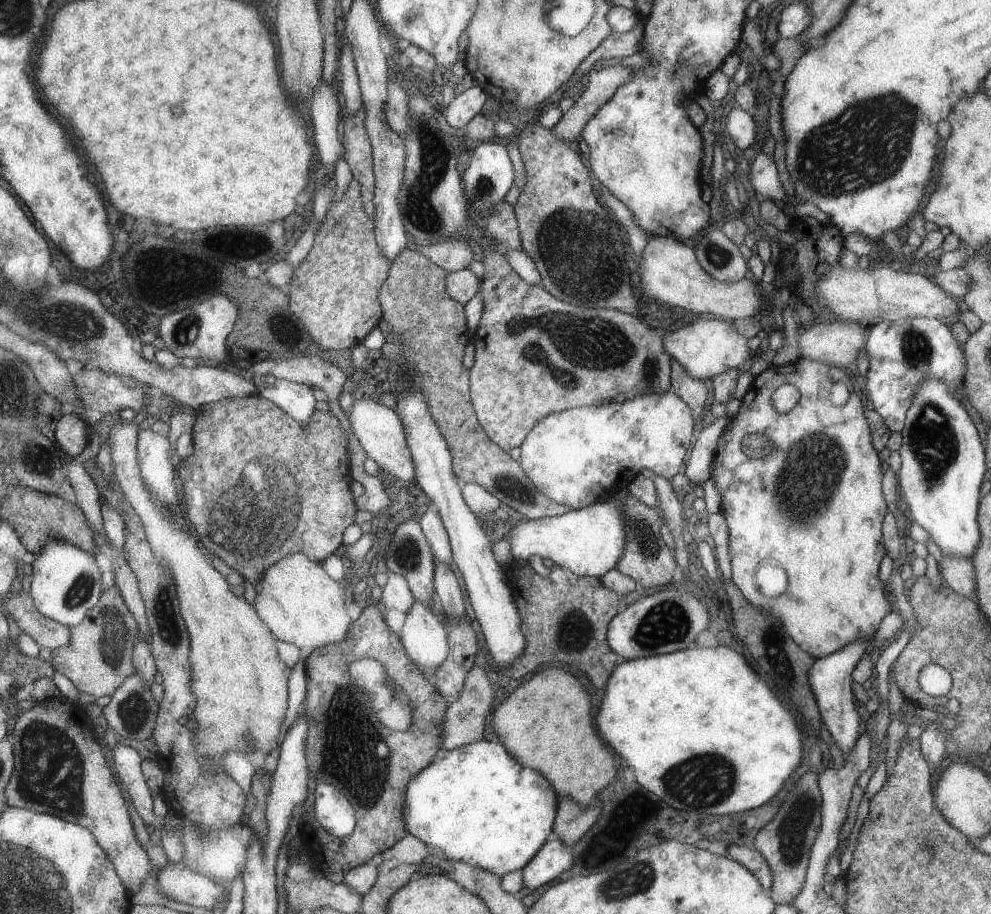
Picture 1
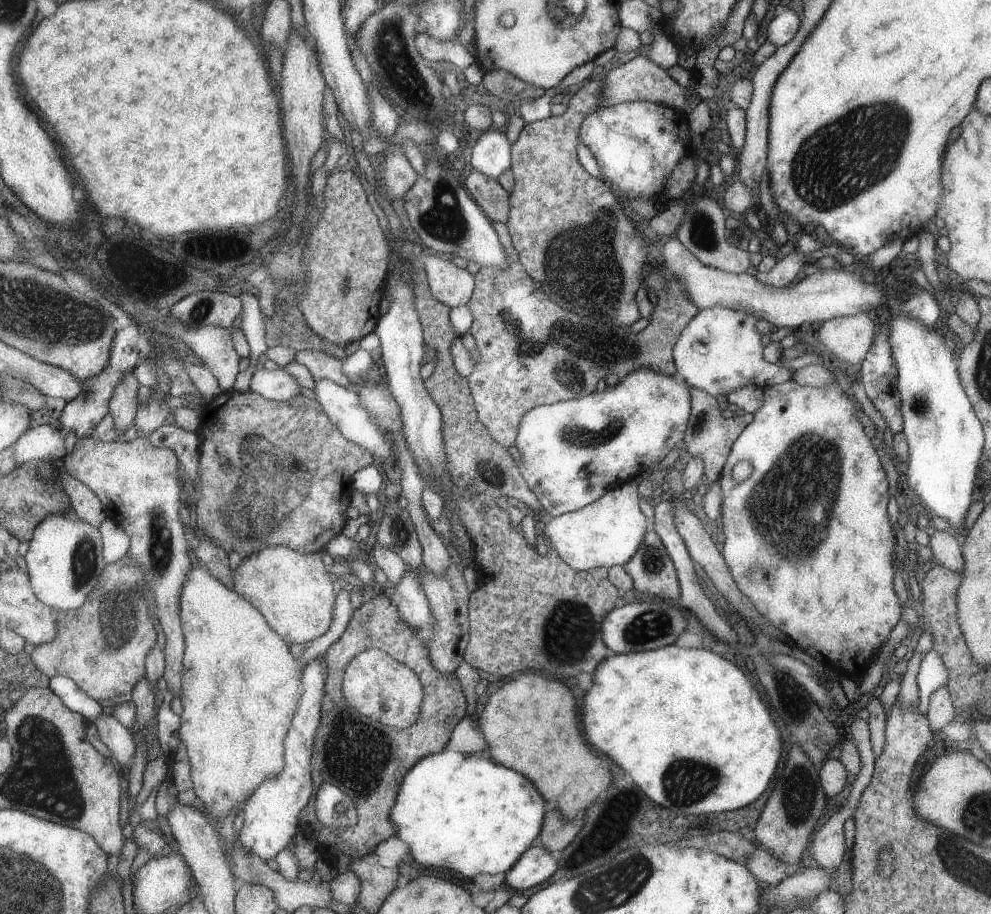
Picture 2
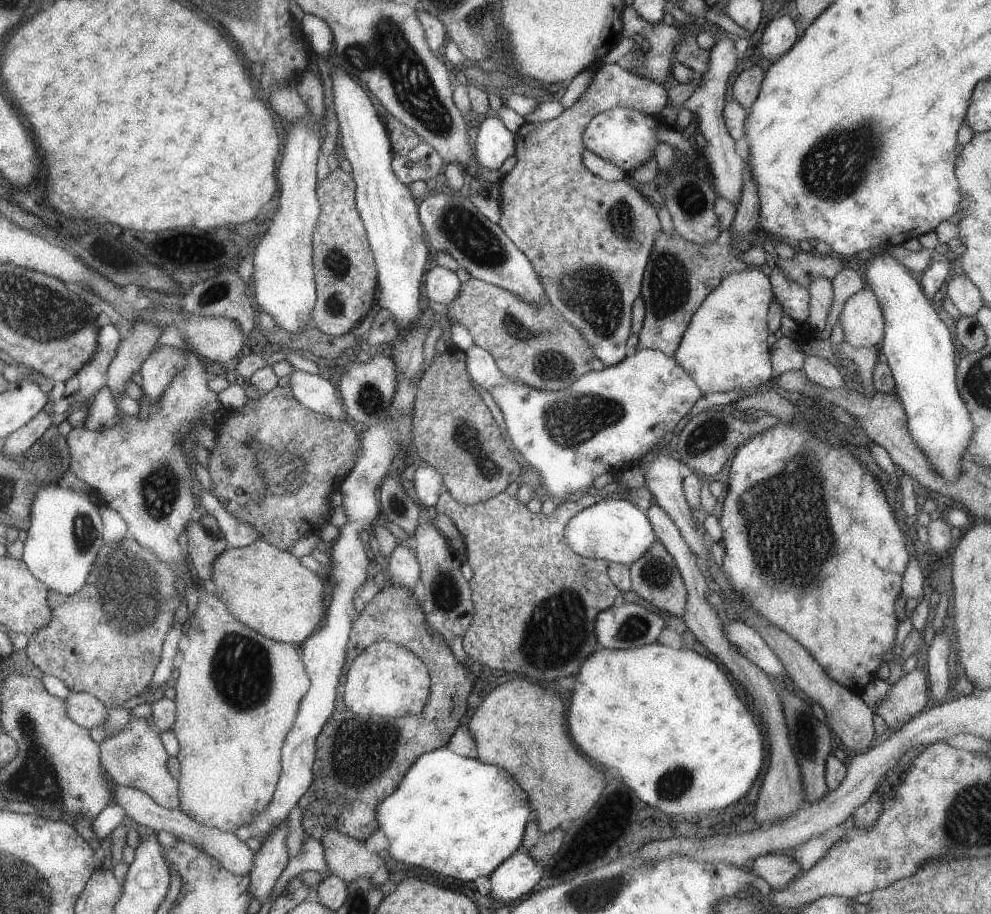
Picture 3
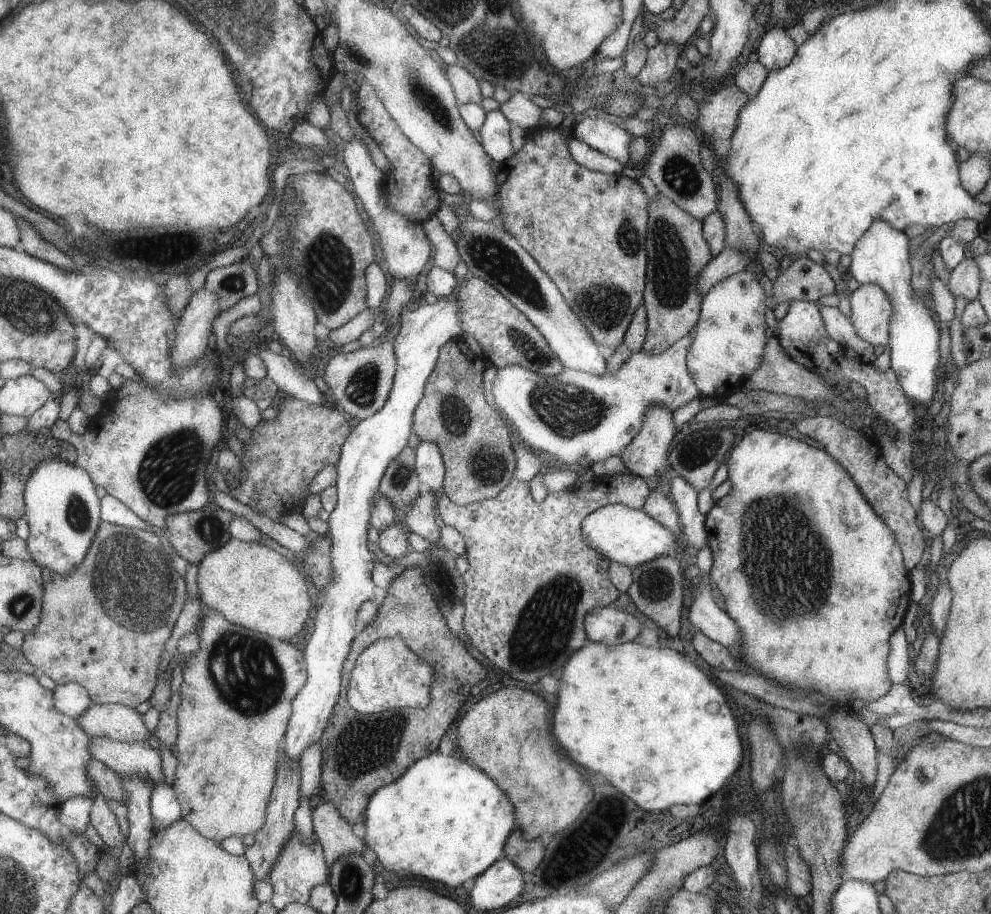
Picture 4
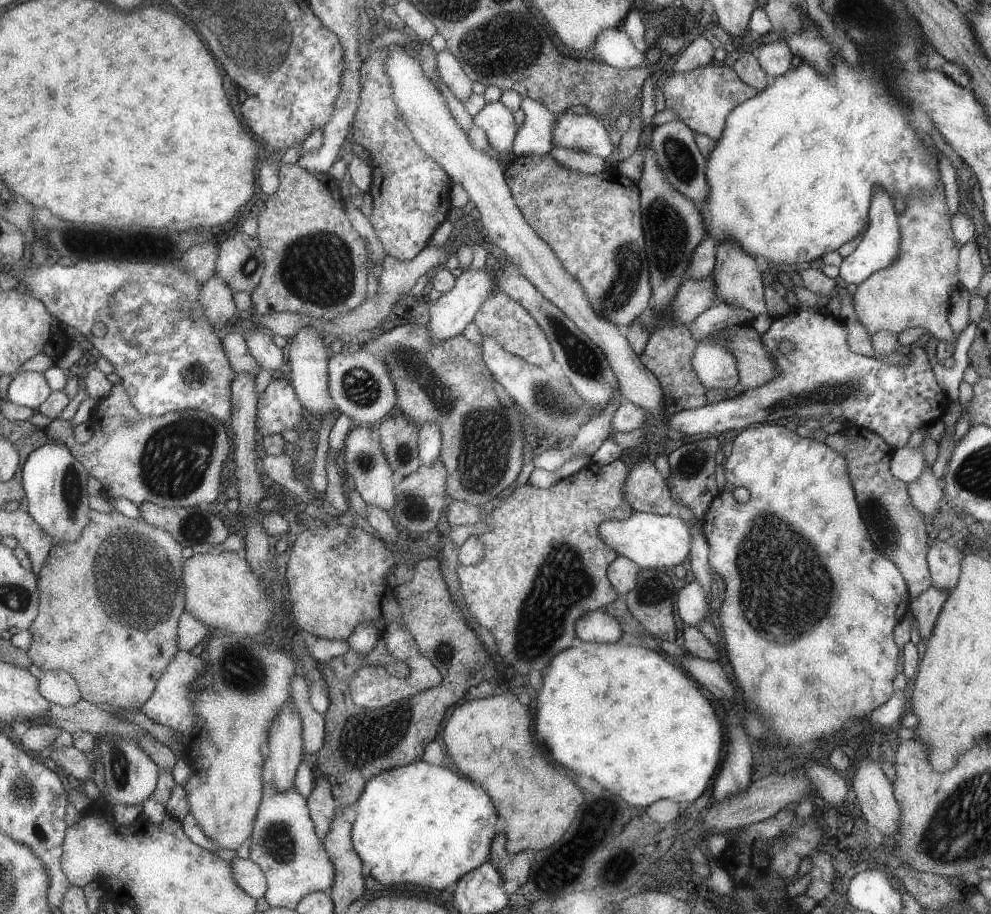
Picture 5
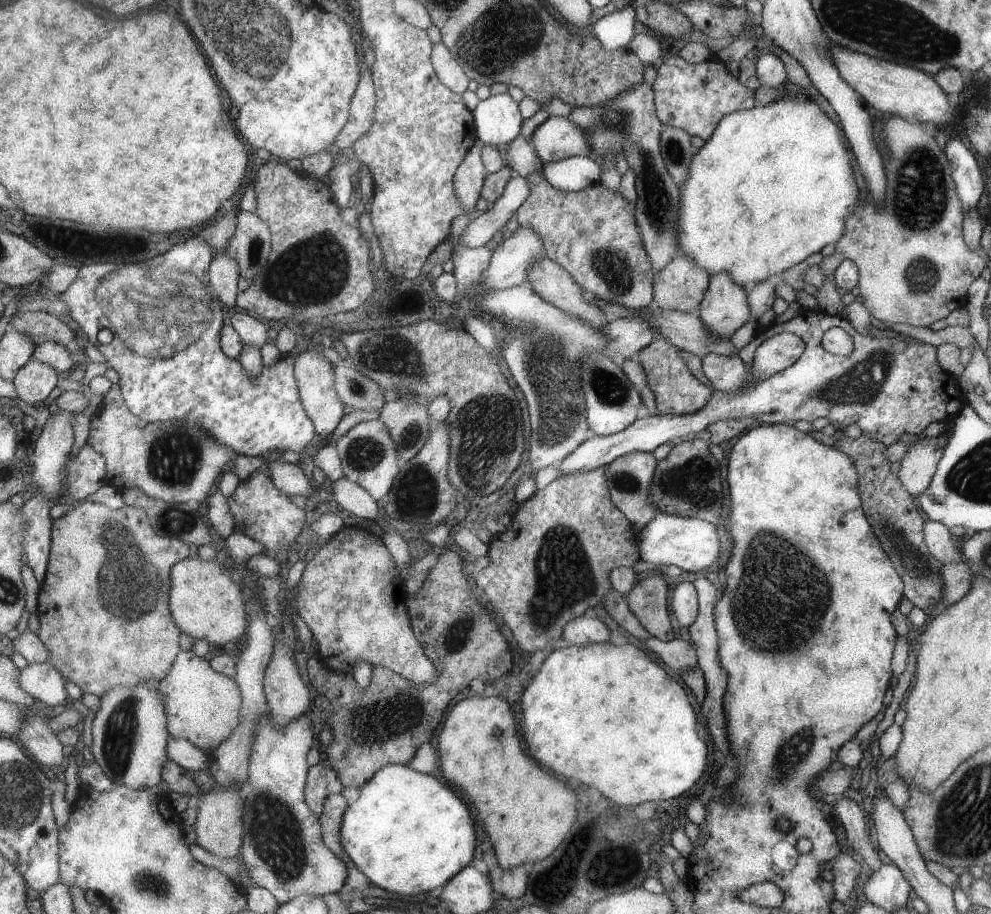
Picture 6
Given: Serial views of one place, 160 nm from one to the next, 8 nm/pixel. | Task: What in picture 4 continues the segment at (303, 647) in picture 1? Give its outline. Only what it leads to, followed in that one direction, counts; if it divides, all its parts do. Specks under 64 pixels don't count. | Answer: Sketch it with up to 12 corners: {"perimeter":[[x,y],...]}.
{"perimeter":[[230,538],[198,562],[205,610],[285,641],[309,594],[291,562]]}

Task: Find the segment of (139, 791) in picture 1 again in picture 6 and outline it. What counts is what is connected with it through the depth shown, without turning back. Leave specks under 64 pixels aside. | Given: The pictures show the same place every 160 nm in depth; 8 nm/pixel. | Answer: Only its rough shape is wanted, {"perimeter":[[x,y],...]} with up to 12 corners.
{"perimeter":[[53,665],[20,669],[20,687],[49,707],[67,700],[66,678]]}

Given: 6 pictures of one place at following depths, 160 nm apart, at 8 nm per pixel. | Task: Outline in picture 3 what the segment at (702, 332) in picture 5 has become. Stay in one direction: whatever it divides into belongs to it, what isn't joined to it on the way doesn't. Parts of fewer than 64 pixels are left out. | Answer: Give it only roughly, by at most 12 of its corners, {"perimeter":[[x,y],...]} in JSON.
{"perimeter":[[467,349],[556,503],[629,468],[702,396],[637,349],[558,391]]}

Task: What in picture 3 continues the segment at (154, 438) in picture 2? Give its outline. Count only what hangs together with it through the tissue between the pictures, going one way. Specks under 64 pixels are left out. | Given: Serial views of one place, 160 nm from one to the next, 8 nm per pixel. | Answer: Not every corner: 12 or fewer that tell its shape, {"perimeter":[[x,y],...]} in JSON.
{"perimeter":[[204,489],[200,505],[217,521],[227,547],[258,538],[255,528],[229,514]]}

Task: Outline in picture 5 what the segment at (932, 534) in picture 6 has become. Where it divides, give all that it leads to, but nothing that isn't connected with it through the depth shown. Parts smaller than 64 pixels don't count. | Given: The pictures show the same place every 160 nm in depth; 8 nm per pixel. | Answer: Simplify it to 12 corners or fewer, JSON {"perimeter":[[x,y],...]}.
{"perimeter":[[935,540],[927,550],[932,584],[951,590],[965,551]]}

